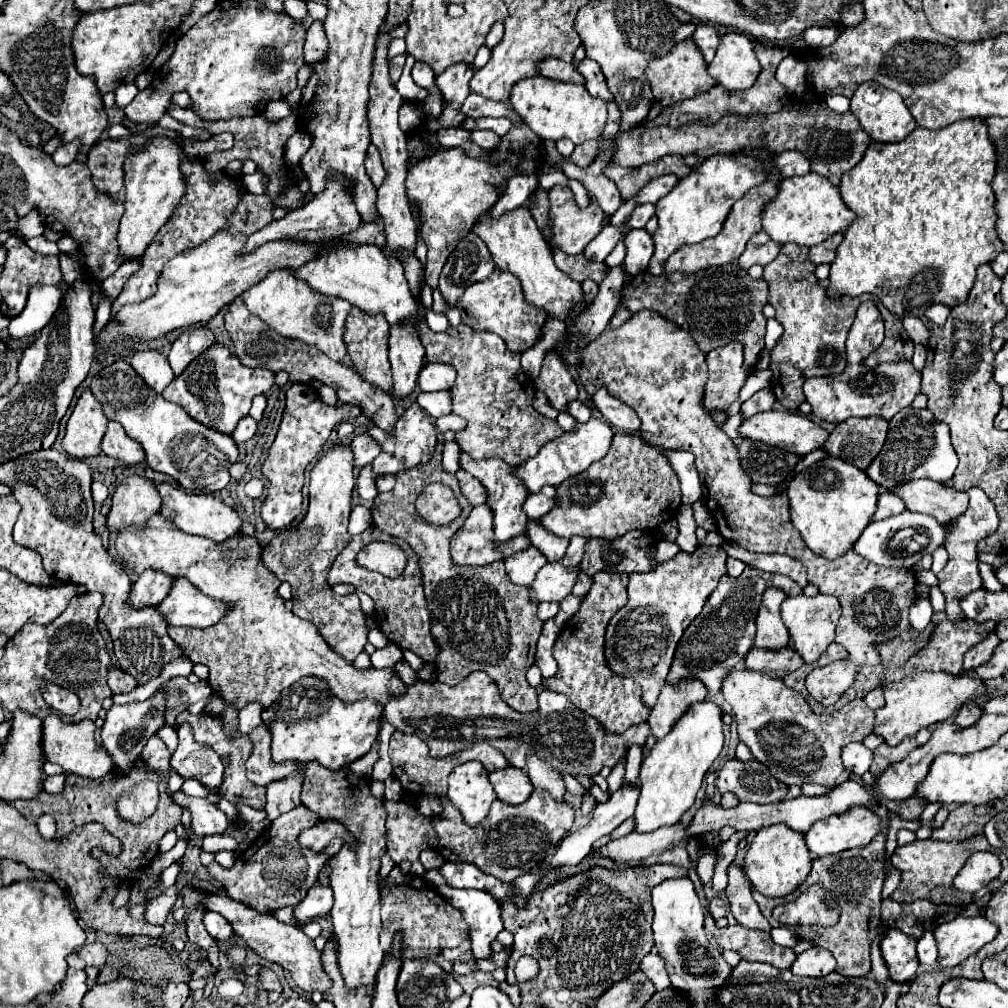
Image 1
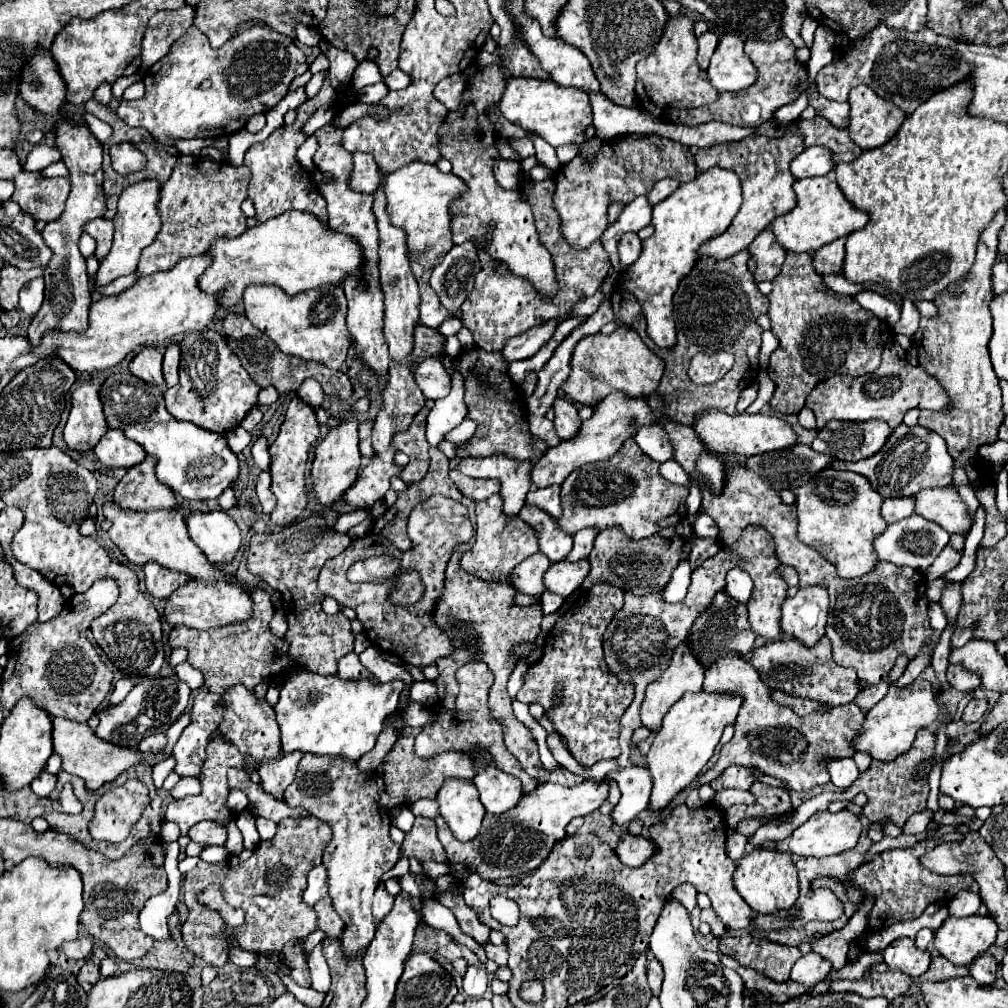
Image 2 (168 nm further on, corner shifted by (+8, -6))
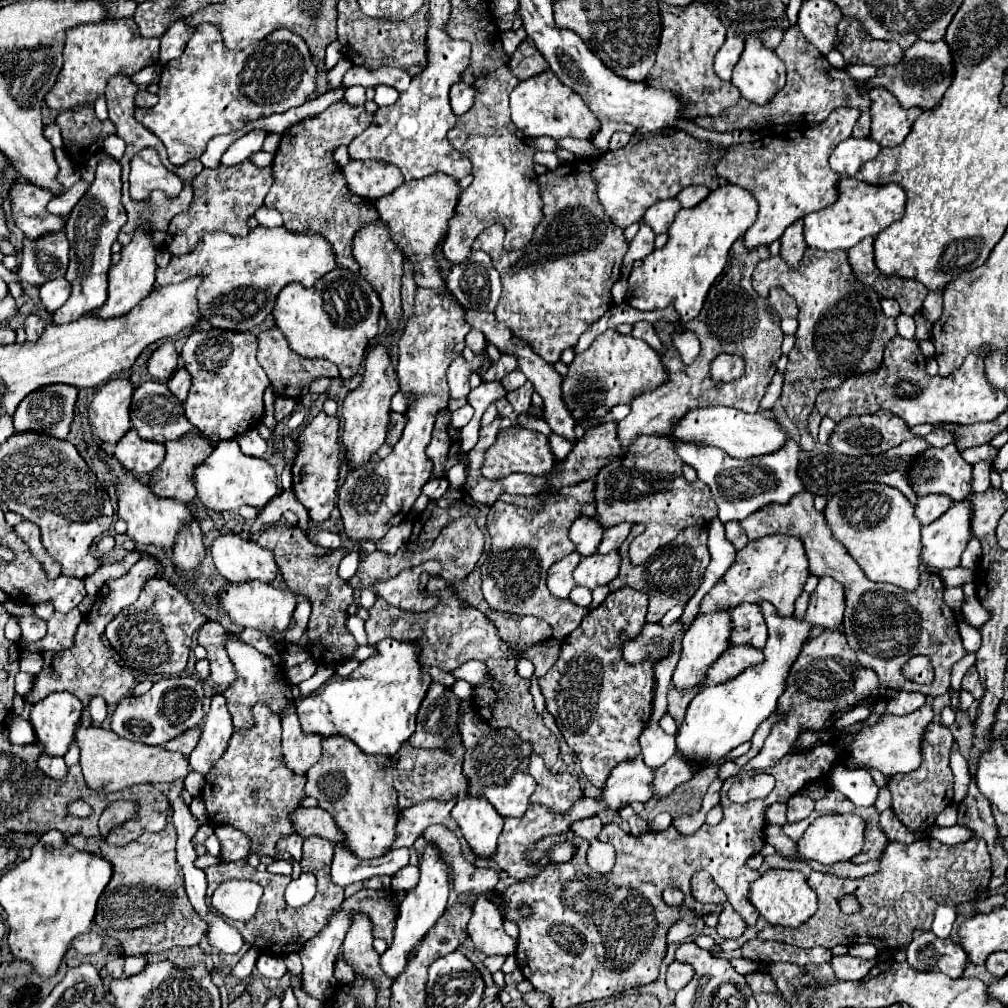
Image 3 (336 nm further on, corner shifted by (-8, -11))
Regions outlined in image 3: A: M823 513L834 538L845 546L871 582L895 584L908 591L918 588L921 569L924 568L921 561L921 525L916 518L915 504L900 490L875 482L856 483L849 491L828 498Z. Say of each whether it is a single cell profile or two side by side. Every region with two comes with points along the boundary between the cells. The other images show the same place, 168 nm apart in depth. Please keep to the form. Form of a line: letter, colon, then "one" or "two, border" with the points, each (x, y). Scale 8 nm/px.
A: one

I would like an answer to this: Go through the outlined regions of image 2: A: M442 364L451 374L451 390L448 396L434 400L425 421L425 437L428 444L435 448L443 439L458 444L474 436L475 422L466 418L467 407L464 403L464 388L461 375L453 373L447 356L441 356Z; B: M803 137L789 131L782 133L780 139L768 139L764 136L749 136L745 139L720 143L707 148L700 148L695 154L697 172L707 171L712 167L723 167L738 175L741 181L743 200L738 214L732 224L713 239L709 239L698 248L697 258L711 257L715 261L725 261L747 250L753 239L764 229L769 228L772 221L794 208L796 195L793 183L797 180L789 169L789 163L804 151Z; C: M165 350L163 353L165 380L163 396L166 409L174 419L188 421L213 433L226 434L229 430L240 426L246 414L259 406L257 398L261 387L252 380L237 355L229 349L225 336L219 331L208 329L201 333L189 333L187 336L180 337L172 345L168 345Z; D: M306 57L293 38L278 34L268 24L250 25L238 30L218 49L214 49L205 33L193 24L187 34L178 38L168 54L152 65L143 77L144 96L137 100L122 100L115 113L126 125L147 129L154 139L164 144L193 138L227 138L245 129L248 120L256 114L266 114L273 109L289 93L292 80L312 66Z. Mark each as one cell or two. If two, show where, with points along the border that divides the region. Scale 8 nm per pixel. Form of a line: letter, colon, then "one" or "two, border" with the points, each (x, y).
A: two, border (465, 418), (454, 426), (444, 436), (445, 438)
B: one
C: two, border (178, 340), (180, 349), (178, 380), (176, 384), (165, 388)
D: one

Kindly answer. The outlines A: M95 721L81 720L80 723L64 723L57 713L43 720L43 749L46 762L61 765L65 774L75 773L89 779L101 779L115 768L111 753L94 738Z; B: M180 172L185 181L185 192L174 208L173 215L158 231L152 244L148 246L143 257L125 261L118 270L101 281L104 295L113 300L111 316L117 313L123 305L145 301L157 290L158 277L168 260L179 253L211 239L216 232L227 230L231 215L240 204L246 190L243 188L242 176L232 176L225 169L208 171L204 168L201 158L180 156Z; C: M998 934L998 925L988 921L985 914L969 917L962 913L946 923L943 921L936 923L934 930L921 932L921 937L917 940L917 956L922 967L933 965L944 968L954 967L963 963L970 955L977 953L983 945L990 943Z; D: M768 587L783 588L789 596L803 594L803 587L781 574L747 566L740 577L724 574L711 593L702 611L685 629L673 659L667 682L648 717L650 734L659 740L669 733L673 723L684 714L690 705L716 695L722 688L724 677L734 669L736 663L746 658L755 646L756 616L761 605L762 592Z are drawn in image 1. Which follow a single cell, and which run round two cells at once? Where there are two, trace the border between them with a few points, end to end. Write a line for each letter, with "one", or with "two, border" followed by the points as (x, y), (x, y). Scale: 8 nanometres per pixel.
A: one
B: two, border (141, 258), (139, 267), (125, 281), (114, 300)
C: two, border (933, 930), (938, 952), (936, 964)
D: two, border (667, 682), (675, 682), (680, 678), (687, 677), (697, 678), (707, 689), (708, 696)

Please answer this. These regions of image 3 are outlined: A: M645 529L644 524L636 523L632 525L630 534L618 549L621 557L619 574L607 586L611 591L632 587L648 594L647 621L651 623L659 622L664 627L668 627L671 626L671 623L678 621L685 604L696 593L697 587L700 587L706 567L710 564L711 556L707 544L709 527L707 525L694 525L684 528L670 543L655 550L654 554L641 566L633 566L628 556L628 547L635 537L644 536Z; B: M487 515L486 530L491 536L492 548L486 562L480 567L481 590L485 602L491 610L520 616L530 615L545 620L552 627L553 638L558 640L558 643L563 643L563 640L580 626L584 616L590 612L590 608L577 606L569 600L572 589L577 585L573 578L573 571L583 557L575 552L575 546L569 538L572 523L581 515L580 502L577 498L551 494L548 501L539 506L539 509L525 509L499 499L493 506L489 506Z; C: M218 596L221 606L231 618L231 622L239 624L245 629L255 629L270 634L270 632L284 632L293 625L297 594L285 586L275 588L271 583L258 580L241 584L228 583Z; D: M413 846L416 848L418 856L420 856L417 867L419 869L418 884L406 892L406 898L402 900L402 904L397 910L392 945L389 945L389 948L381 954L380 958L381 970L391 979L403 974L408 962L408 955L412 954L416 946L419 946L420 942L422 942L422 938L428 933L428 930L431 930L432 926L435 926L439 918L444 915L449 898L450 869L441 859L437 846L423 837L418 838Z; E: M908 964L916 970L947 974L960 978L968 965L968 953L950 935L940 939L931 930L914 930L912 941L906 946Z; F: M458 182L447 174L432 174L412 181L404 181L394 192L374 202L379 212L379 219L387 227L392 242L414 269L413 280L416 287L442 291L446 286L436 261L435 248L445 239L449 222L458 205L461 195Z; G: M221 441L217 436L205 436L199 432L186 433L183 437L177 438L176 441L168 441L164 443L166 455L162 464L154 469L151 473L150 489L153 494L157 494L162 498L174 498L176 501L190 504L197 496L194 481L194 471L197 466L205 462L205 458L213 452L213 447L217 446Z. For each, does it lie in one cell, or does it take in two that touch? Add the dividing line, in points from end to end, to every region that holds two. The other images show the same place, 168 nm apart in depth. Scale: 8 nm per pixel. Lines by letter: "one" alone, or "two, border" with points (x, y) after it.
A: two, border (684, 605), (674, 605), (659, 621)
B: two, border (574, 551), (558, 559), (546, 573), (546, 584), (549, 590), (557, 597), (568, 599)
C: one
D: one
E: one
F: one
G: one

